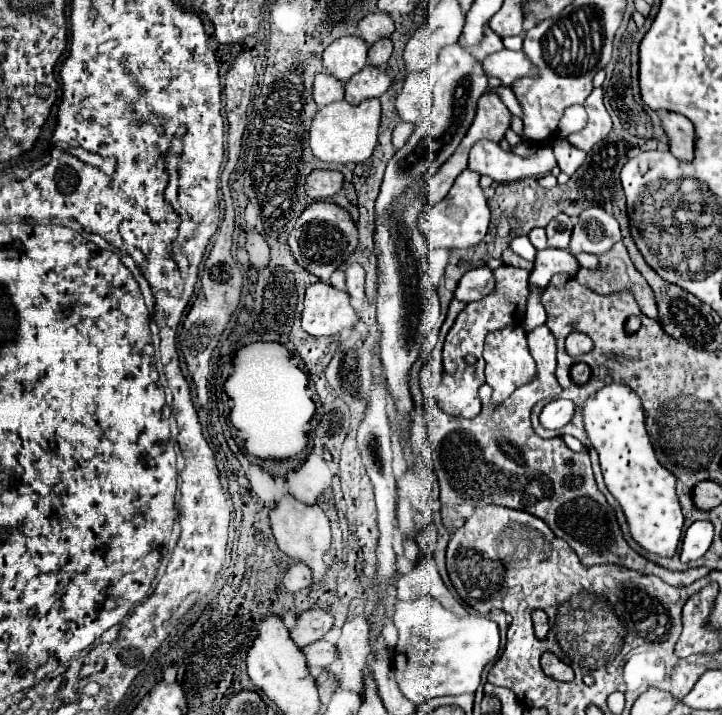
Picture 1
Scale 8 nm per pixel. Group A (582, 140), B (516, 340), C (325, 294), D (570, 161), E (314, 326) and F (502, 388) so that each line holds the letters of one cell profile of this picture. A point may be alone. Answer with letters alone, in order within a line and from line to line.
A
B F
C E
D

